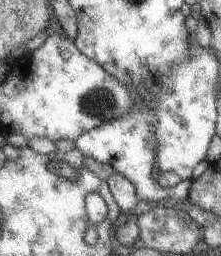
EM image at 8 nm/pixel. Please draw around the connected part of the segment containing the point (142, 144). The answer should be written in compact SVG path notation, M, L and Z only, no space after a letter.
M125 113L112 121L105 121L97 128L88 130L74 141L75 148L83 155L99 164L110 166L134 186L138 201L158 201L171 196L171 191L162 189L152 180L154 152L151 144L151 117L149 126L138 114Z

